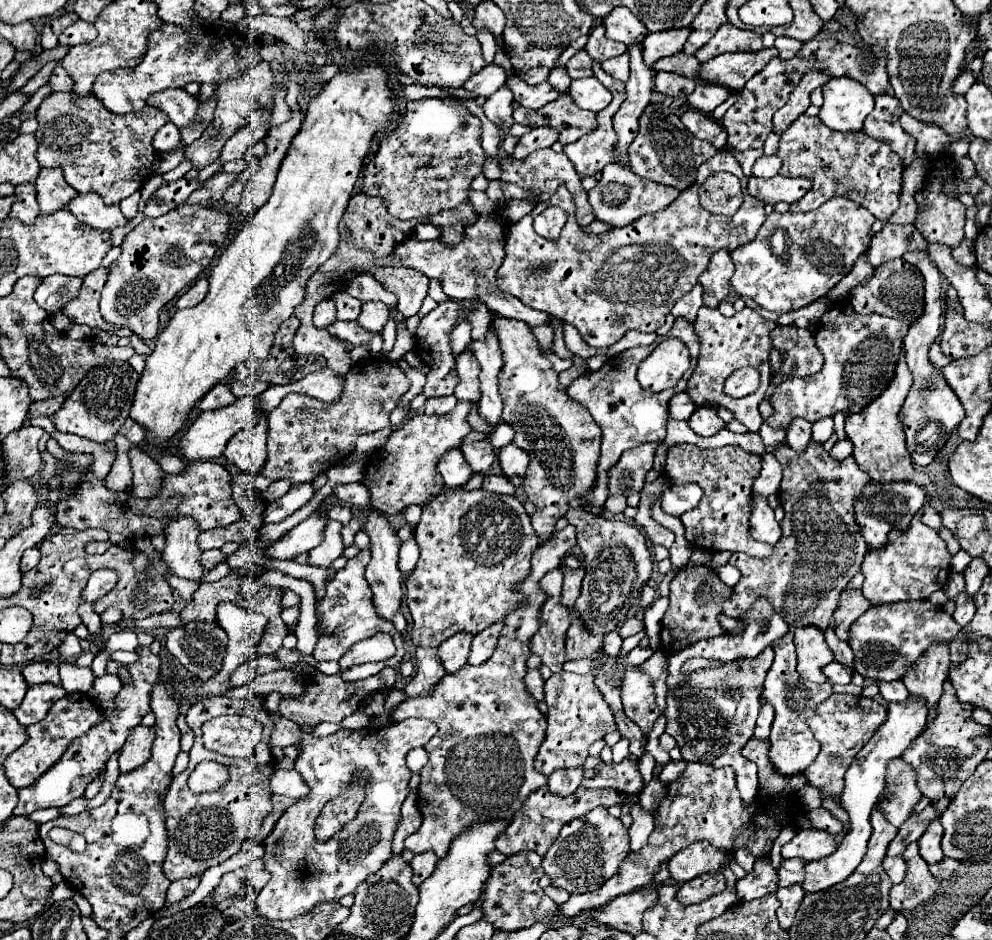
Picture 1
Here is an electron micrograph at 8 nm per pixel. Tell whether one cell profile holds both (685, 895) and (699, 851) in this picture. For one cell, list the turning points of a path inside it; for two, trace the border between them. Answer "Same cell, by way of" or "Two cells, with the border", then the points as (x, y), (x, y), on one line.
Two cells, with the border (681, 885), (685, 884), (686, 882), (689, 882), (690, 880), (696, 879), (698, 876), (704, 875), (705, 873), (721, 871)

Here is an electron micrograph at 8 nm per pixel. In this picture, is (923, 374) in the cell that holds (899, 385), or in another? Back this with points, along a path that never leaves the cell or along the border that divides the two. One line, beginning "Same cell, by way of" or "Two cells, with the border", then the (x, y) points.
Two cells, with the border (904, 351), (908, 368), (912, 372), (913, 384), (902, 406), (900, 420), (902, 420), (904, 427), (906, 446), (914, 464)

